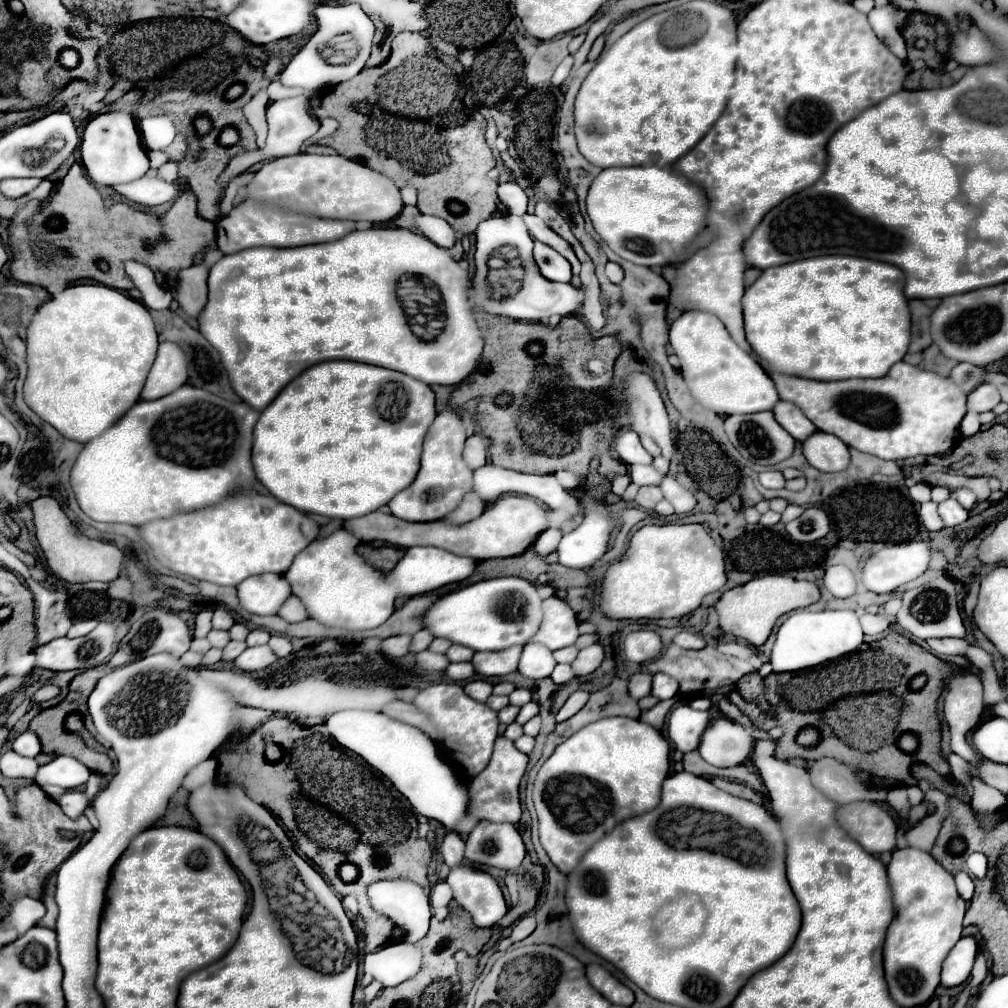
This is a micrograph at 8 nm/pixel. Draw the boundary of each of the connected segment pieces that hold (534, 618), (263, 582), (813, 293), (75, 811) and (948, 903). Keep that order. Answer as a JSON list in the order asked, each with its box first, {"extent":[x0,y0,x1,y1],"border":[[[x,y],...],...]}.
[{"extent":[424,577,542,651],"border":[[[520,577],[486,579],[440,597],[426,611],[424,623],[426,629],[432,629],[434,637],[450,639],[474,651],[508,649],[528,643],[538,633],[542,623],[542,597],[538,599],[536,587]]]},{"extent":[238,573,292,611],"border":[[[264,573],[242,581],[238,587],[240,605],[250,611],[278,611],[284,601],[292,595],[292,589],[284,575]]]},{"extent":[742,255,910,379],"border":[[[820,255],[820,257],[810,257],[810,259],[800,259],[792,261],[786,265],[770,267],[768,273],[762,273],[754,285],[750,285],[742,297],[742,307],[744,307],[744,327],[746,327],[746,339],[752,345],[754,353],[762,357],[768,367],[772,367],[778,373],[786,375],[798,375],[806,379],[852,379],[852,377],[884,377],[888,369],[902,361],[902,357],[908,351],[910,345],[910,307],[908,299],[904,295],[904,273],[896,265],[882,263],[882,261],[872,261],[864,257],[850,257],[850,255]]]},{"extent":[60,791,90,817],"border":[[[68,791],[60,797],[60,807],[68,817],[80,817],[82,811],[90,805],[88,797],[82,791]]]},{"extent":[884,849,966,1007],"border":[[[896,849],[888,865],[888,877],[896,907],[896,917],[884,941],[884,969],[890,995],[900,1007],[926,1005],[940,985],[942,961],[962,937],[966,905],[956,891],[954,877],[922,849]]]}]

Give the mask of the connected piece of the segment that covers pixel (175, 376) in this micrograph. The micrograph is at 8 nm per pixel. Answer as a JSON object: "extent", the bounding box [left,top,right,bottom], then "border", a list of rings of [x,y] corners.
{"extent":[142,341,188,399],"border":[[[164,341],[158,347],[158,357],[150,369],[142,389],[142,399],[156,399],[176,391],[188,381],[188,359],[180,345]]]}

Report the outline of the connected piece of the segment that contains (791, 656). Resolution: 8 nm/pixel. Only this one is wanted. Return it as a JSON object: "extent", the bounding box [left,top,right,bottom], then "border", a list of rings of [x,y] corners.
{"extent":[770,609,862,673],"border":[[[800,609],[800,611],[792,611],[790,617],[780,625],[780,629],[776,633],[776,643],[772,647],[772,657],[770,657],[772,671],[774,673],[798,671],[798,669],[814,667],[814,665],[820,665],[824,661],[836,659],[840,655],[852,653],[860,647],[858,639],[854,645],[854,635],[856,637],[862,635],[862,627],[860,627],[858,615],[850,609],[840,609],[840,611]]]}

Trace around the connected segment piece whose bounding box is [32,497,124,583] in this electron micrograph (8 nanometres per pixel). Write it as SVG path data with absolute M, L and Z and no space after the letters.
M38 497L36 501L32 501L32 511L40 549L44 551L48 567L60 579L68 583L88 583L88 581L114 581L120 575L124 553L114 543L96 541L82 535L72 525L72 521L68 519L68 515L62 511L60 503L54 497Z

